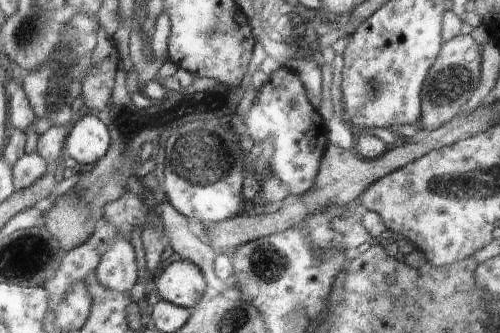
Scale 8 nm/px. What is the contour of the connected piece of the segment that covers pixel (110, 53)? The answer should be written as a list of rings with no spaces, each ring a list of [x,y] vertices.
[[[99,24],[97,30],[97,66],[93,66],[93,72],[85,77],[85,88],[81,95],[87,108],[99,112],[107,110],[110,103],[120,60],[112,38],[101,27]]]

